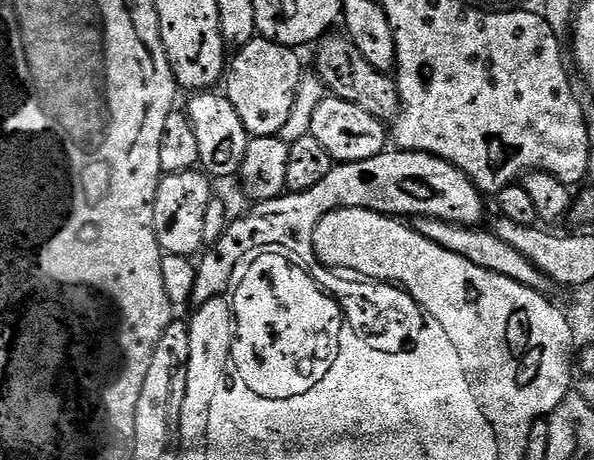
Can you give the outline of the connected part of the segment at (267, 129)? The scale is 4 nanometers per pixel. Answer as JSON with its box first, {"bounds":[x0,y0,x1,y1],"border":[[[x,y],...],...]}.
{"bounds":[226,38,302,137],"border":[[[257,38],[242,46],[233,60],[231,57],[226,72],[226,95],[234,110],[238,110],[238,118],[242,118],[249,137],[279,136],[282,126],[286,126],[286,118],[290,118],[290,110],[294,110],[302,75],[300,54],[284,44]]]}

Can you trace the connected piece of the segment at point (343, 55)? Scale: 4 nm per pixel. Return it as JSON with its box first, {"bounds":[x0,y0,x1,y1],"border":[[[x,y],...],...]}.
{"bounds":[314,34,400,122],"border":[[[325,34],[316,41],[314,71],[331,95],[342,98],[354,106],[362,106],[366,114],[374,114],[385,122],[395,121],[400,114],[400,91],[395,79],[387,71],[380,71],[358,52],[358,47],[347,35]]]}

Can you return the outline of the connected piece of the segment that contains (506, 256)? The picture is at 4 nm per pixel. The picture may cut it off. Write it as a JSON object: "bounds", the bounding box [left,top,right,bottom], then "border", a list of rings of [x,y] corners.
{"bounds":[410,216,554,293],"border":[[[425,216],[411,217],[410,226],[422,238],[430,238],[442,250],[450,250],[450,254],[458,254],[466,258],[466,262],[474,262],[474,266],[482,266],[482,270],[490,270],[494,274],[502,274],[503,280],[513,280],[527,288],[533,288],[536,292],[551,293],[554,283],[538,266],[531,263],[519,250],[514,250],[510,242],[502,242],[502,238],[496,236],[495,231],[484,229],[484,226],[469,226],[455,224],[438,218],[426,218]]]}

